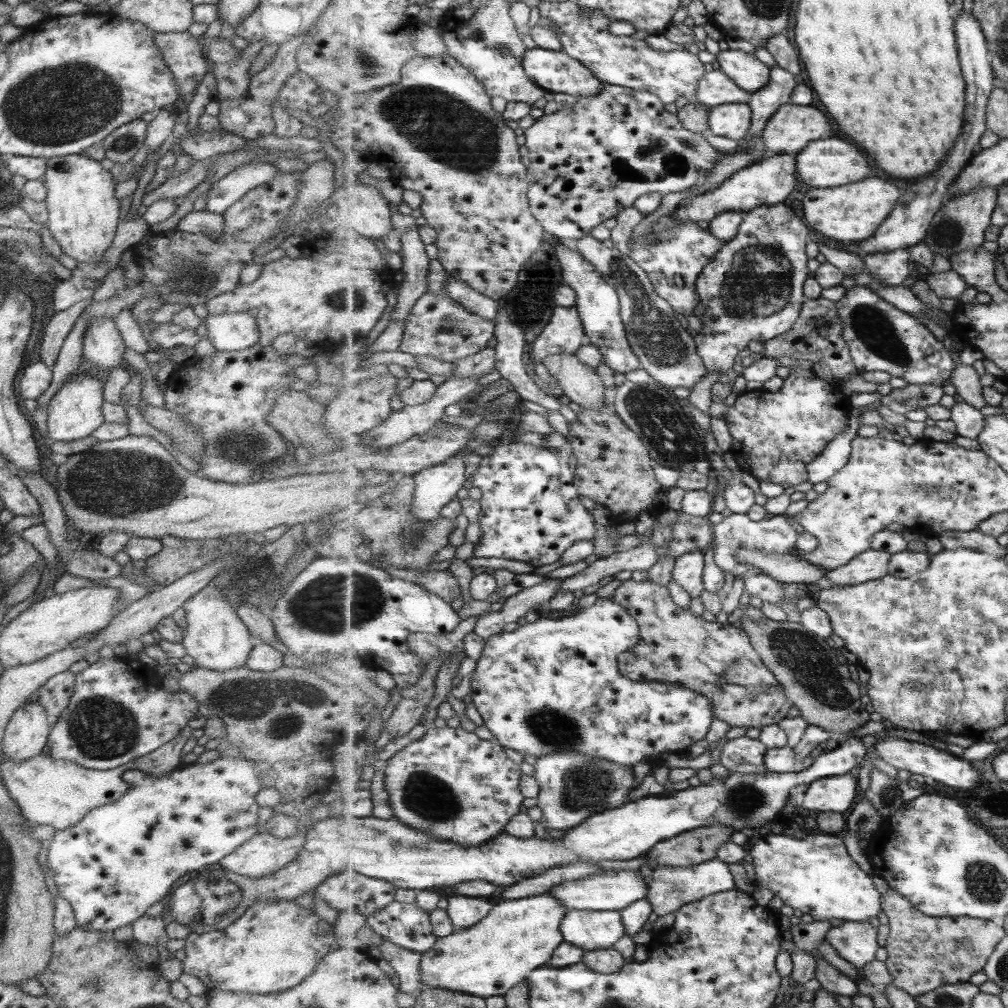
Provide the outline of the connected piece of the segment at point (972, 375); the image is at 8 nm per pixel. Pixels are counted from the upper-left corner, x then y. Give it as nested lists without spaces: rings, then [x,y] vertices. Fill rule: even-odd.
[[[957,362],[957,369],[954,370],[951,382],[957,387],[957,392],[968,404],[976,408],[988,406],[984,398],[984,386],[982,386],[982,375],[973,365]]]

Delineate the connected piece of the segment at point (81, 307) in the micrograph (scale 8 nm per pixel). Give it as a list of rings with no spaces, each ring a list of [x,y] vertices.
[[[92,297],[74,303],[66,310],[58,311],[51,316],[50,321],[46,324],[42,336],[42,345],[37,358],[44,364],[52,368],[58,360],[64,340],[66,340],[70,331],[74,328],[76,321],[79,319],[86,307],[93,302]]]

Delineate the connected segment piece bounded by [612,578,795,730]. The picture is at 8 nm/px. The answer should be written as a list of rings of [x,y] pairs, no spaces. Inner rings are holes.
[[[651,578],[622,582],[612,599],[632,611],[633,617],[641,623],[643,641],[630,655],[620,657],[621,673],[628,678],[635,682],[672,683],[698,691],[714,700],[717,719],[731,727],[763,730],[790,716],[795,704],[743,626],[736,628],[730,623],[708,622],[694,614],[692,608],[678,606],[668,587]]]

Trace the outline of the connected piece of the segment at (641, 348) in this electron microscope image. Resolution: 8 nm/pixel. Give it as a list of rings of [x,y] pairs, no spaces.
[[[593,235],[574,243],[575,247],[594,263],[599,272],[612,278],[614,286],[621,294],[621,313],[629,331],[629,339],[635,354],[641,359],[645,369],[658,383],[668,387],[693,388],[709,373],[704,358],[698,354],[698,344],[694,332],[682,326],[675,308],[670,301],[656,291],[648,272],[630,255],[608,248]]]

